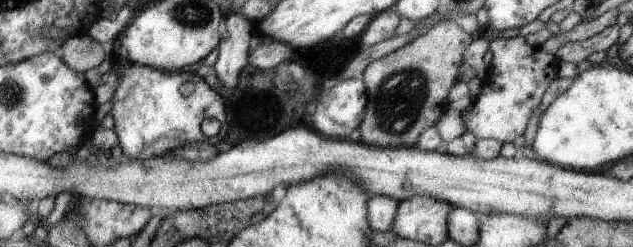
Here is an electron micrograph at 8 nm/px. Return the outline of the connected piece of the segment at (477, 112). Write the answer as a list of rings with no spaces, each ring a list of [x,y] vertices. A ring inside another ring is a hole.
[[[525,37],[495,38],[490,42],[493,60],[489,65],[487,76],[483,81],[481,92],[473,98],[472,103],[462,111],[462,121],[466,132],[471,132],[477,139],[495,139],[501,144],[513,142],[517,136],[523,135],[535,108],[538,108],[542,96],[550,84],[558,77],[559,58],[543,48],[532,47],[525,41]]]

